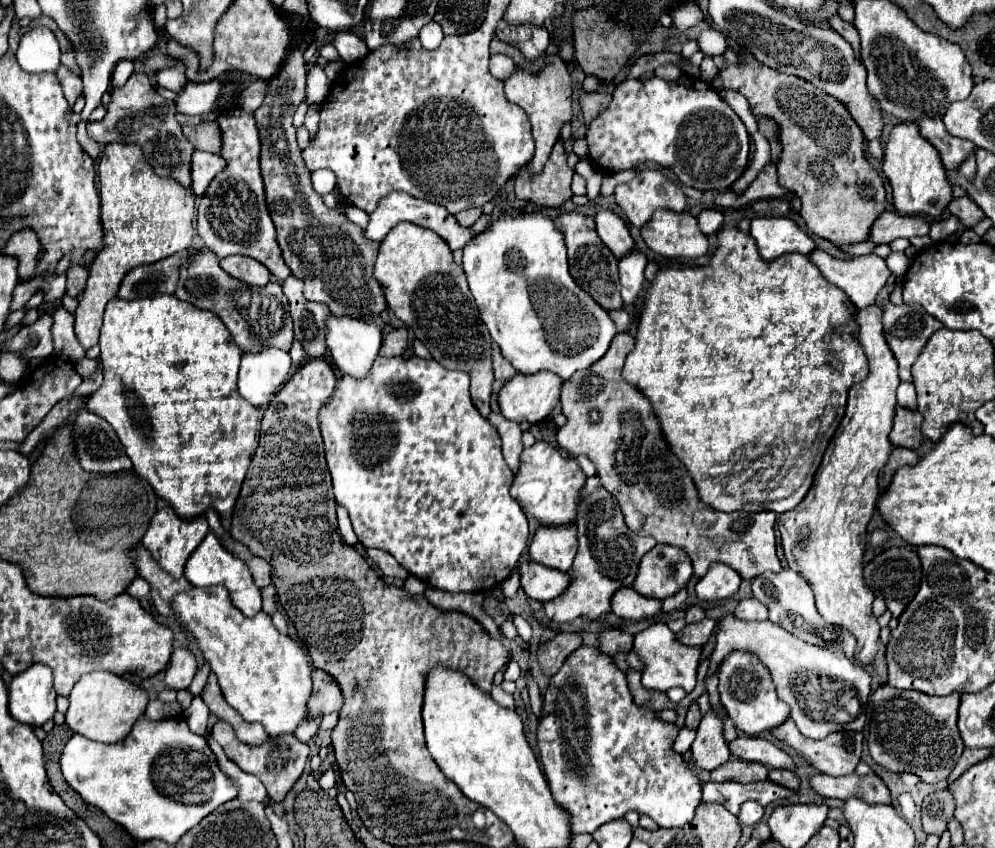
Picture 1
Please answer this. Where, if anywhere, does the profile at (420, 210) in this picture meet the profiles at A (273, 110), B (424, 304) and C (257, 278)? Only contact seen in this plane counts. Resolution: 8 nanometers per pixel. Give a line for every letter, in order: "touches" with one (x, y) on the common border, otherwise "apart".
A: touches (370, 238)
B: touches (420, 226)
C: apart

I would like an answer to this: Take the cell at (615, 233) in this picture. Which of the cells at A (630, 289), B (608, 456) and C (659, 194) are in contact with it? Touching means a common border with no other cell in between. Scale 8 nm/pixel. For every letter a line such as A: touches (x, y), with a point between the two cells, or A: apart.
A: touches (626, 255)
B: apart
C: touches (625, 220)

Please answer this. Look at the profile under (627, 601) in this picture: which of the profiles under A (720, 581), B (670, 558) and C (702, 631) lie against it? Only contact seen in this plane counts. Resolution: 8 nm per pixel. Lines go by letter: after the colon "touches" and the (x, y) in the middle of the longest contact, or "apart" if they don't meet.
A: apart
B: touches (645, 596)
C: apart

